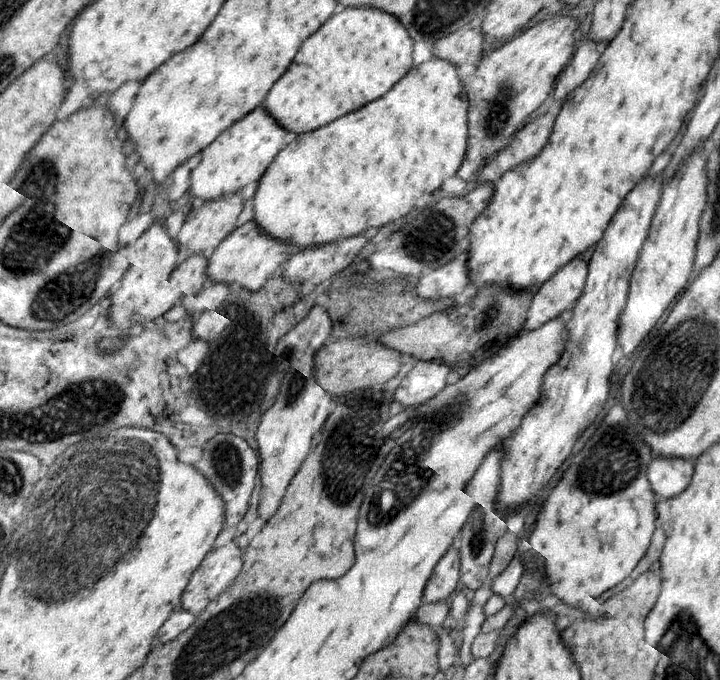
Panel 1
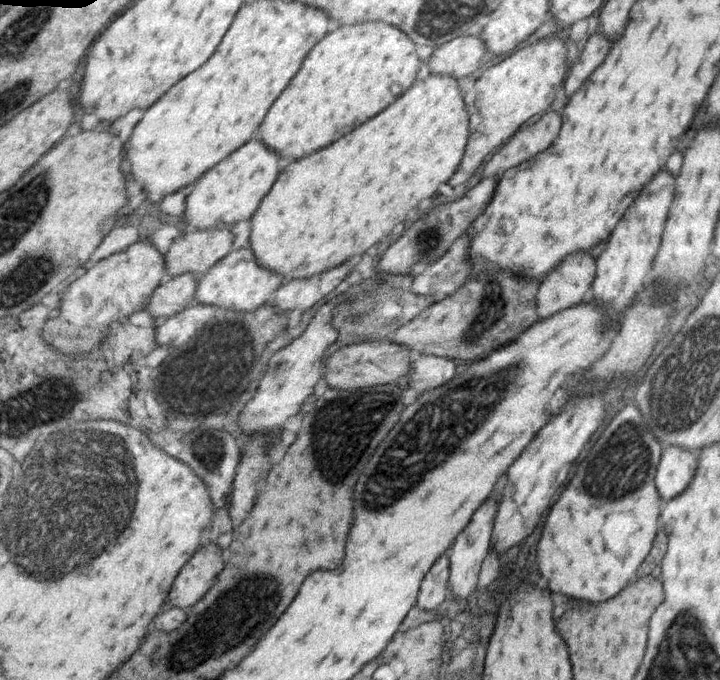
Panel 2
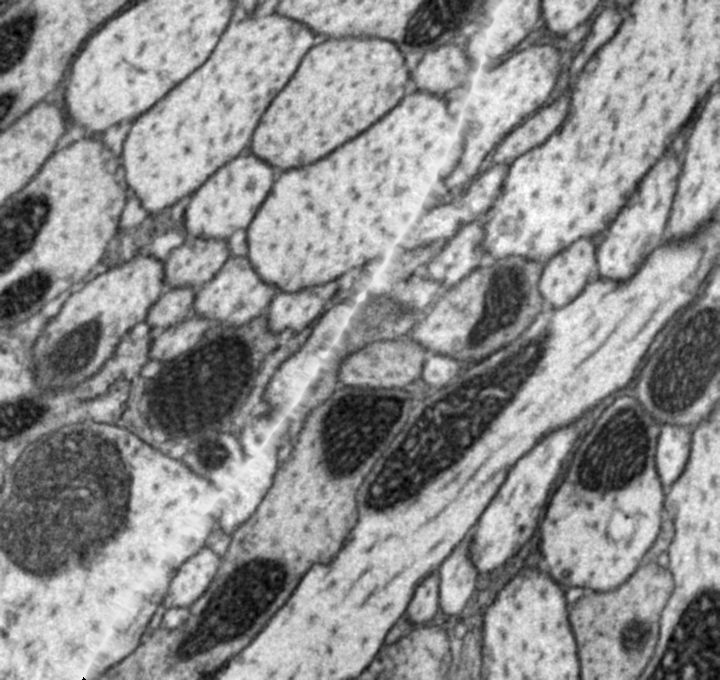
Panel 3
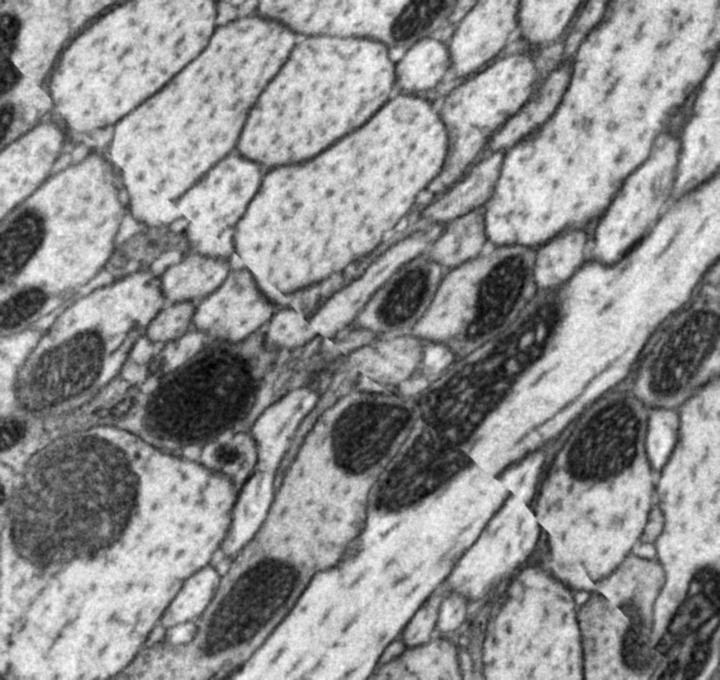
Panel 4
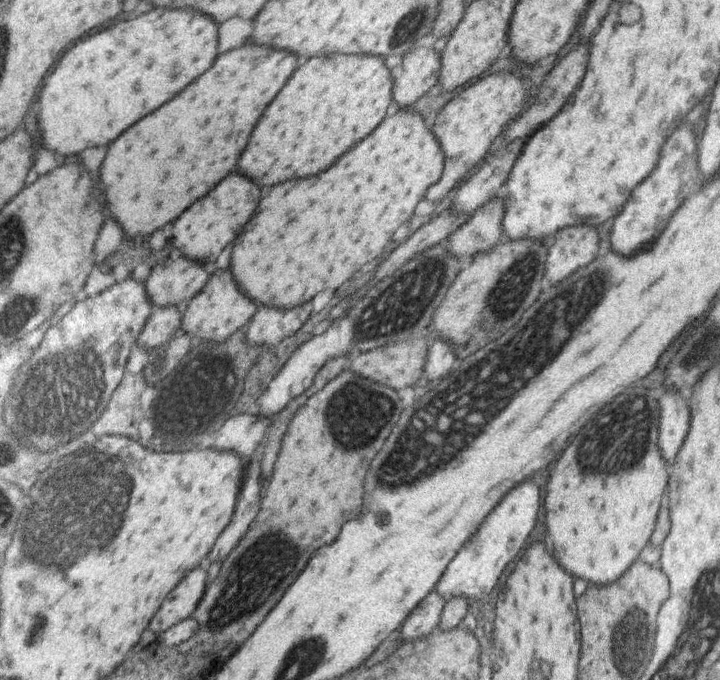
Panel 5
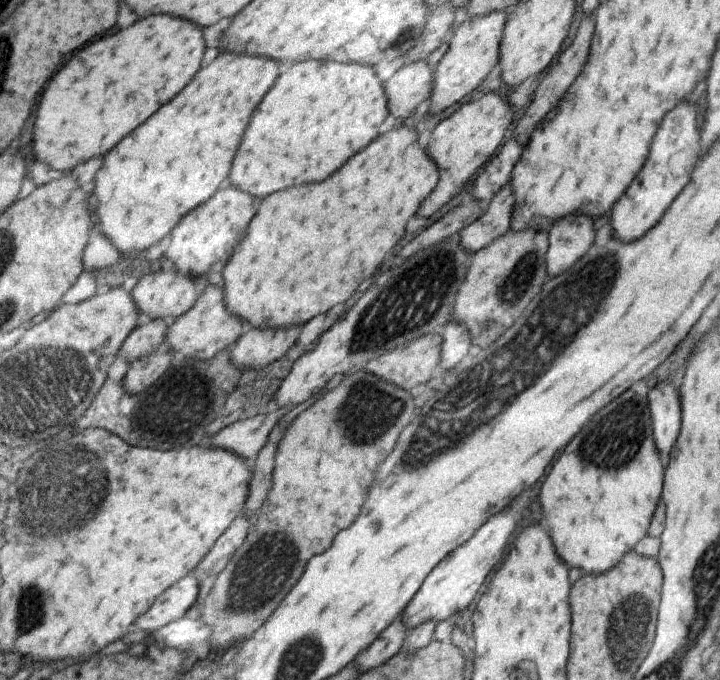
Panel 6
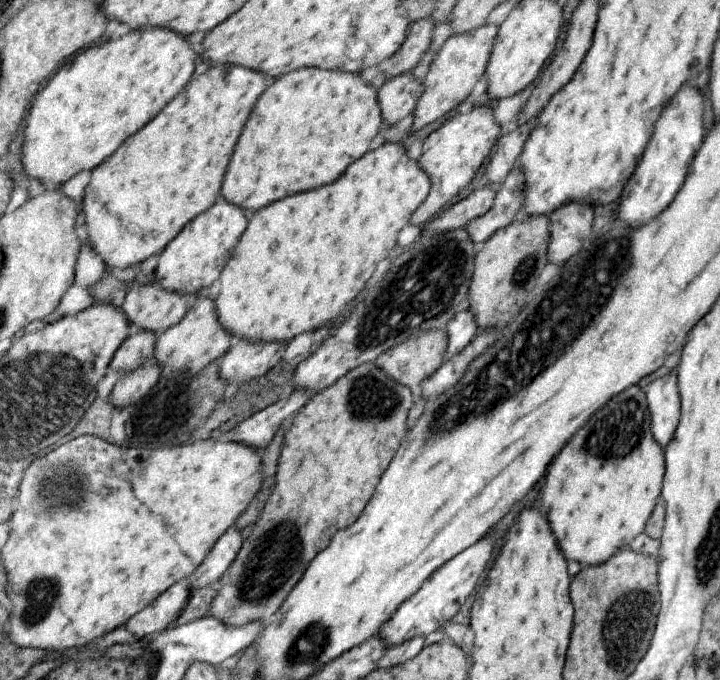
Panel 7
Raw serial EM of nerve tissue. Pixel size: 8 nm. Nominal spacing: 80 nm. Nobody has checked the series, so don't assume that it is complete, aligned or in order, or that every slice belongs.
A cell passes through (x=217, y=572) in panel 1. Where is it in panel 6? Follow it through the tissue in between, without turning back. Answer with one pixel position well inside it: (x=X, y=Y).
(x=178, y=602)

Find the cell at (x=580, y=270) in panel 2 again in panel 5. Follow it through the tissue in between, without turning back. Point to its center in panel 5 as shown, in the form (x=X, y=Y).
(x=572, y=248)

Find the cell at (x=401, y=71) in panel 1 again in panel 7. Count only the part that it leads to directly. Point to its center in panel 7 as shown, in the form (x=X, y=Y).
(x=310, y=127)

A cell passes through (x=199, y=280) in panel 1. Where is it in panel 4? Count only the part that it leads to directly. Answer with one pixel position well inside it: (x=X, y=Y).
(x=177, y=320)

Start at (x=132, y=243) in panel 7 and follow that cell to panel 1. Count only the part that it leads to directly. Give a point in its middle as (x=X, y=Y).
(x=185, y=108)

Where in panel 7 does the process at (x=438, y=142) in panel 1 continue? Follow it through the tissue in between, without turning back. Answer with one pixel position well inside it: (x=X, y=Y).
(x=298, y=266)

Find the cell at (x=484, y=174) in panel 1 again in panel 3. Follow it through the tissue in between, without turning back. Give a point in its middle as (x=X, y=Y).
(x=529, y=134)

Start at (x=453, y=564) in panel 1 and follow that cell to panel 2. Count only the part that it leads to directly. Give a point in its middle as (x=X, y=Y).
(x=434, y=591)

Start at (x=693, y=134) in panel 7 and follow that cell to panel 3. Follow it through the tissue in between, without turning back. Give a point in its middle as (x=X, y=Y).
(x=637, y=231)

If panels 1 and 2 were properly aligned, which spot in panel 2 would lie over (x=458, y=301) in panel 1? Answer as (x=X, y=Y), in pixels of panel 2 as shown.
(x=453, y=301)

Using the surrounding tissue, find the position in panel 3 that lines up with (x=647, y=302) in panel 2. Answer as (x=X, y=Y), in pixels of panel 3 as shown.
(x=642, y=297)

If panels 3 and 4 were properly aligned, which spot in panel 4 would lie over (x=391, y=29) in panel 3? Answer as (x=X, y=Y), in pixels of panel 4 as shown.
(x=386, y=18)

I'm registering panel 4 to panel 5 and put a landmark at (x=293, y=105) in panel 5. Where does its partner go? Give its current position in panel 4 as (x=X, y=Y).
(x=282, y=94)

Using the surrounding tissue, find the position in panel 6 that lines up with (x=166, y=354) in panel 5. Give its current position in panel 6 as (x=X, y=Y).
(x=158, y=353)

